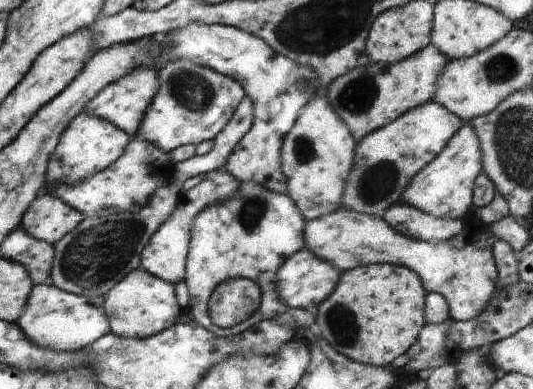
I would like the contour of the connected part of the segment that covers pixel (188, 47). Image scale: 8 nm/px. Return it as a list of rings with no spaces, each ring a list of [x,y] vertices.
[[[190,23],[156,39],[160,44],[156,69],[160,70],[168,61],[184,58],[217,70],[243,86],[253,102],[253,123],[228,155],[223,168],[241,183],[254,181],[272,192],[286,195],[286,177],[281,169],[282,141],[295,125],[303,106],[321,93],[317,72],[277,53],[255,34],[230,25]]]

